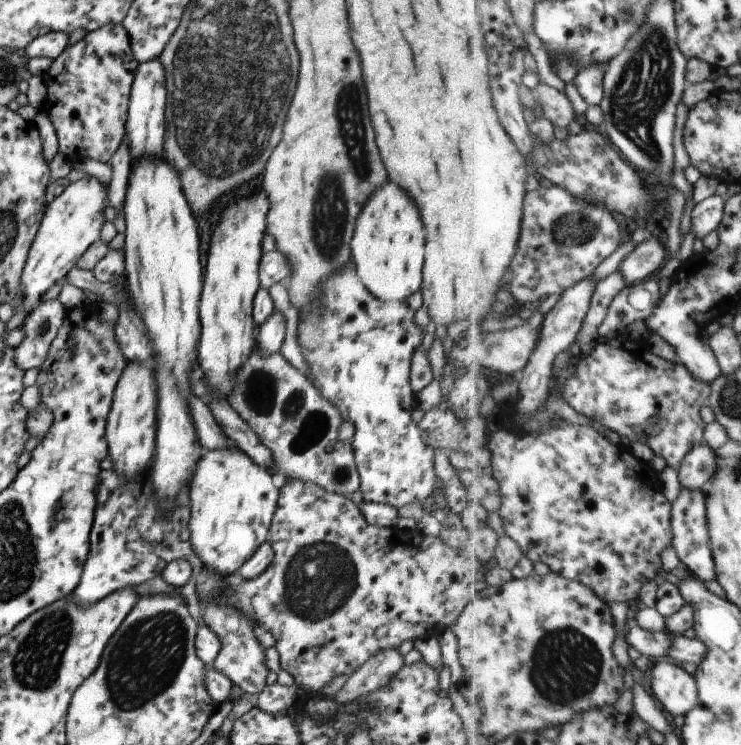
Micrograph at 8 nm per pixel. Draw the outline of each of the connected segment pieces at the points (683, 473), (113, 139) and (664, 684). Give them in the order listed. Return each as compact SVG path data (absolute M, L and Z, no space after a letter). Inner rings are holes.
M704 442L686 456L679 474L680 482L682 487L702 491L719 470L717 450Z
M106 25L90 31L53 60L49 71L42 75L48 89L45 111L56 132L58 150L68 160L91 158L111 162L127 132L129 98L138 65L122 25Z
M656 661L651 688L664 708L674 716L682 714L686 717L701 701L697 676L676 663Z

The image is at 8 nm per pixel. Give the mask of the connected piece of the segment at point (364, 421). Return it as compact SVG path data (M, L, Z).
M344 266L338 274L326 278L326 282L322 282L319 290L321 291L321 297L318 297L311 305L308 305L302 314L300 314L300 320L298 320L298 346L302 350L302 354L306 356L306 364L310 368L310 374L312 374L312 384L318 388L320 386L320 392L339 410L343 420L348 420L355 427L355 433L352 437L351 447L355 456L355 463L359 472L360 486L359 490L362 492L363 500L368 502L377 502L383 505L390 505L394 508L400 508L404 504L414 502L418 500L419 503L423 503L428 497L431 497L435 493L435 480L437 474L434 466L434 448L428 446L422 438L420 429L412 421L412 411L414 408L415 394L410 387L410 362L412 362L412 356L414 352L420 346L422 342L422 336L424 336L423 329L421 329L414 321L415 311L410 309L407 301L383 301L376 298L365 286L356 272L350 268L350 266Z

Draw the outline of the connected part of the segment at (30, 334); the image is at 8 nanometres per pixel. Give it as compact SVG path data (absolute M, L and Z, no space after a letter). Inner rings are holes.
M56 299L40 302L19 326L22 339L14 349L14 362L25 372L40 368L65 319L66 308Z

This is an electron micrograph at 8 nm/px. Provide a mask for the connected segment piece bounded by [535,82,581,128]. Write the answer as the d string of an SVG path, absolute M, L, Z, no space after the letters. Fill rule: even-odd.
M540 83L535 90L541 100L545 117L554 124L554 128L566 128L576 119L581 119L574 110L572 100L565 91L554 88L550 84Z

